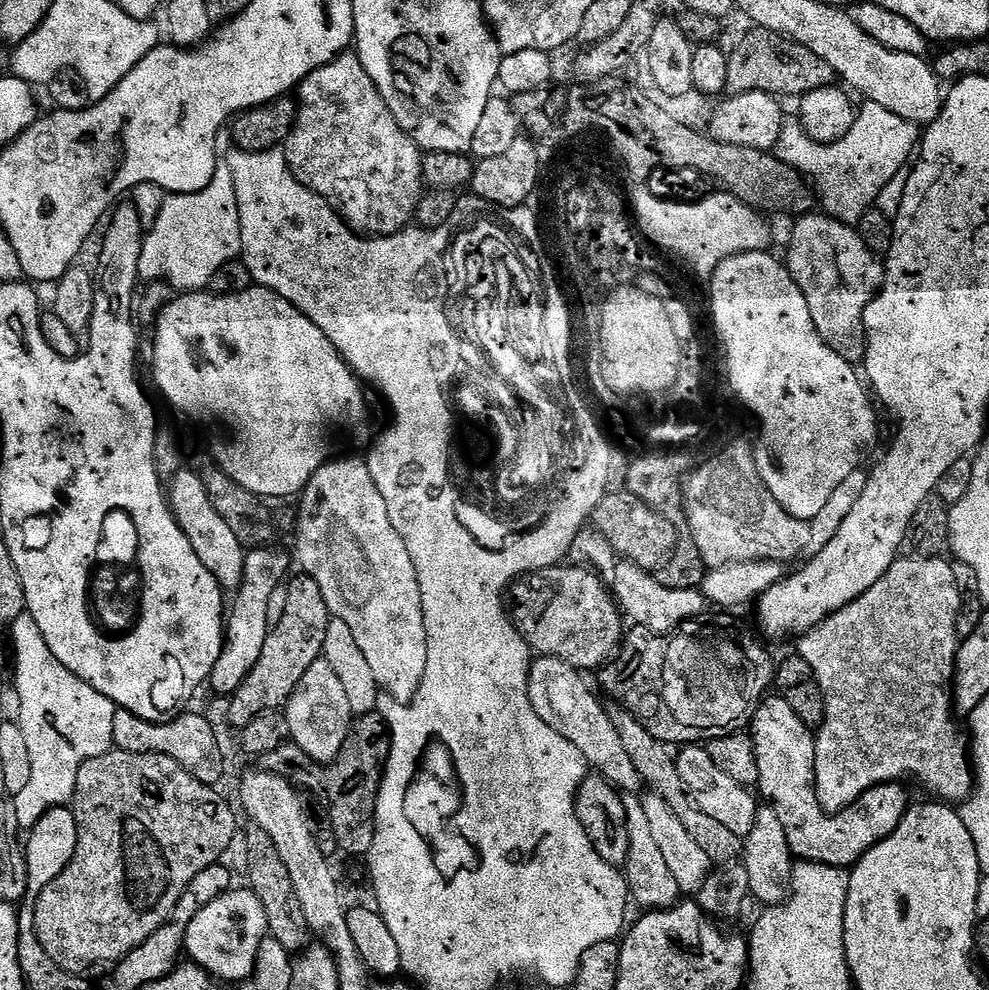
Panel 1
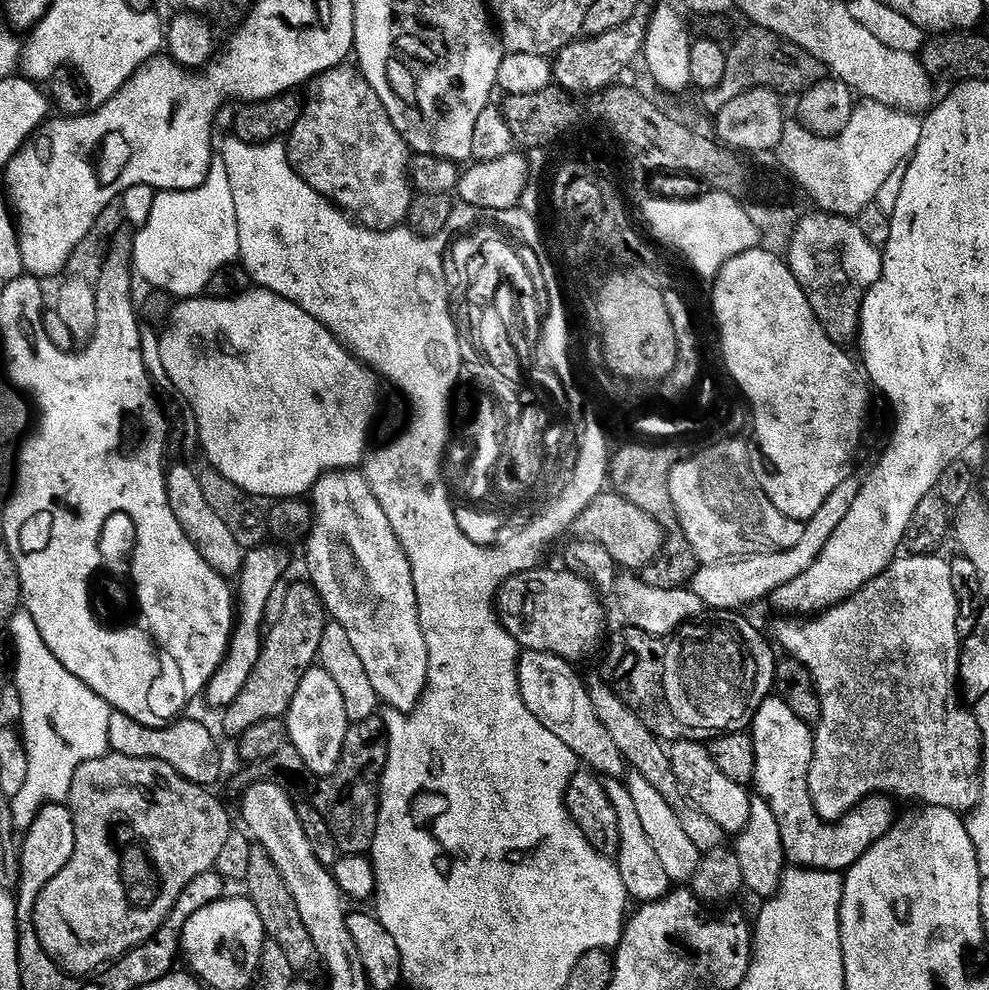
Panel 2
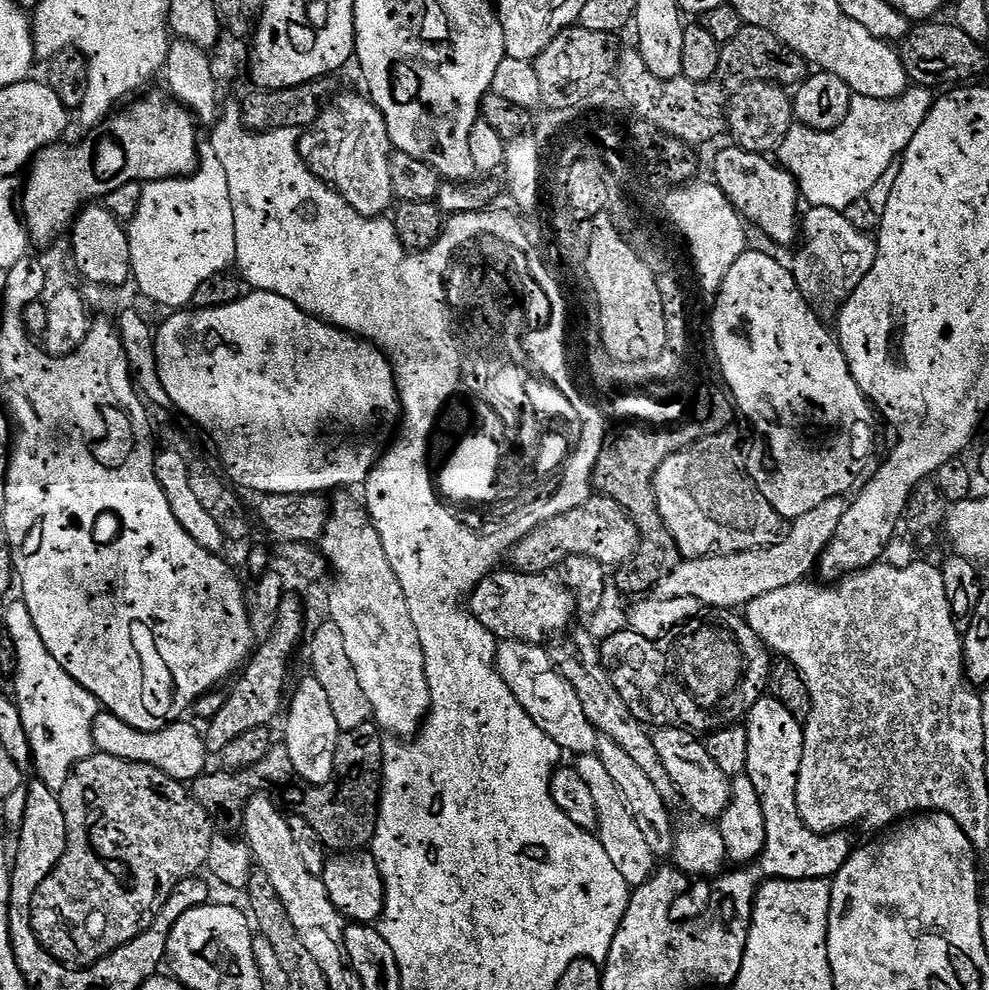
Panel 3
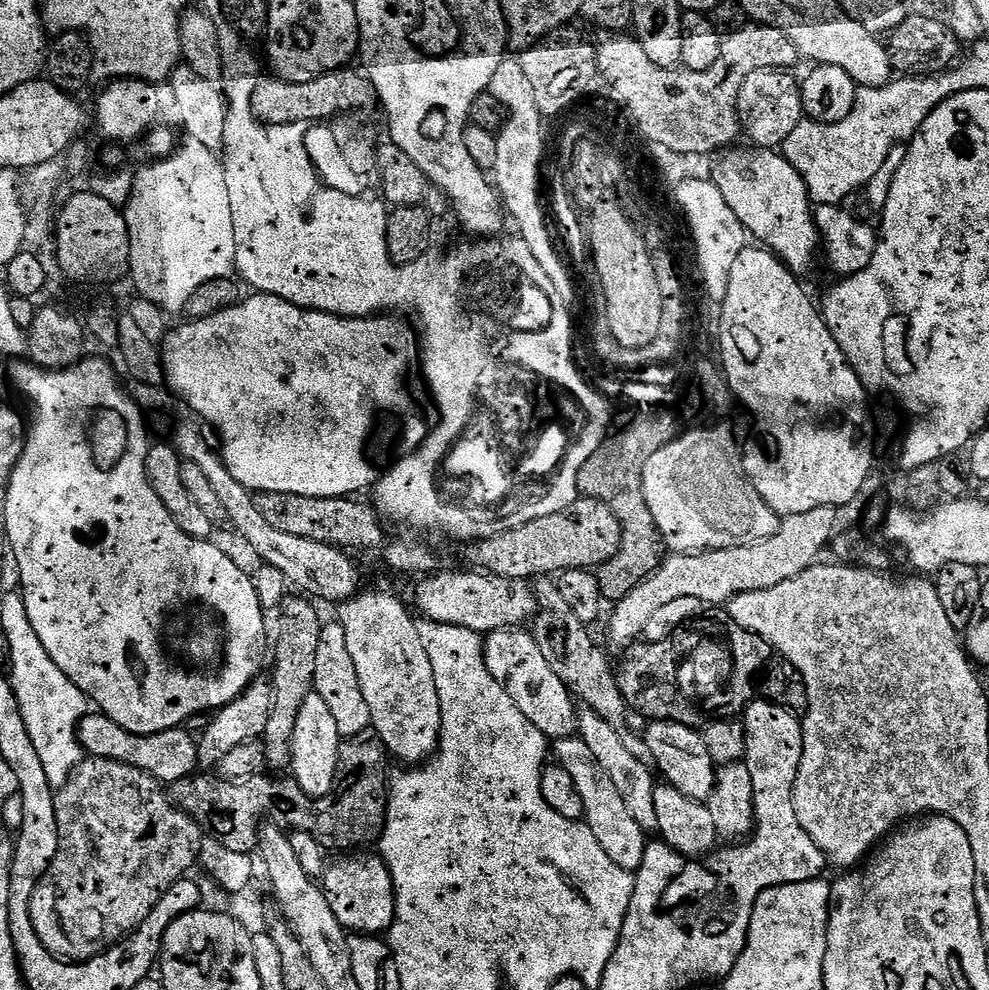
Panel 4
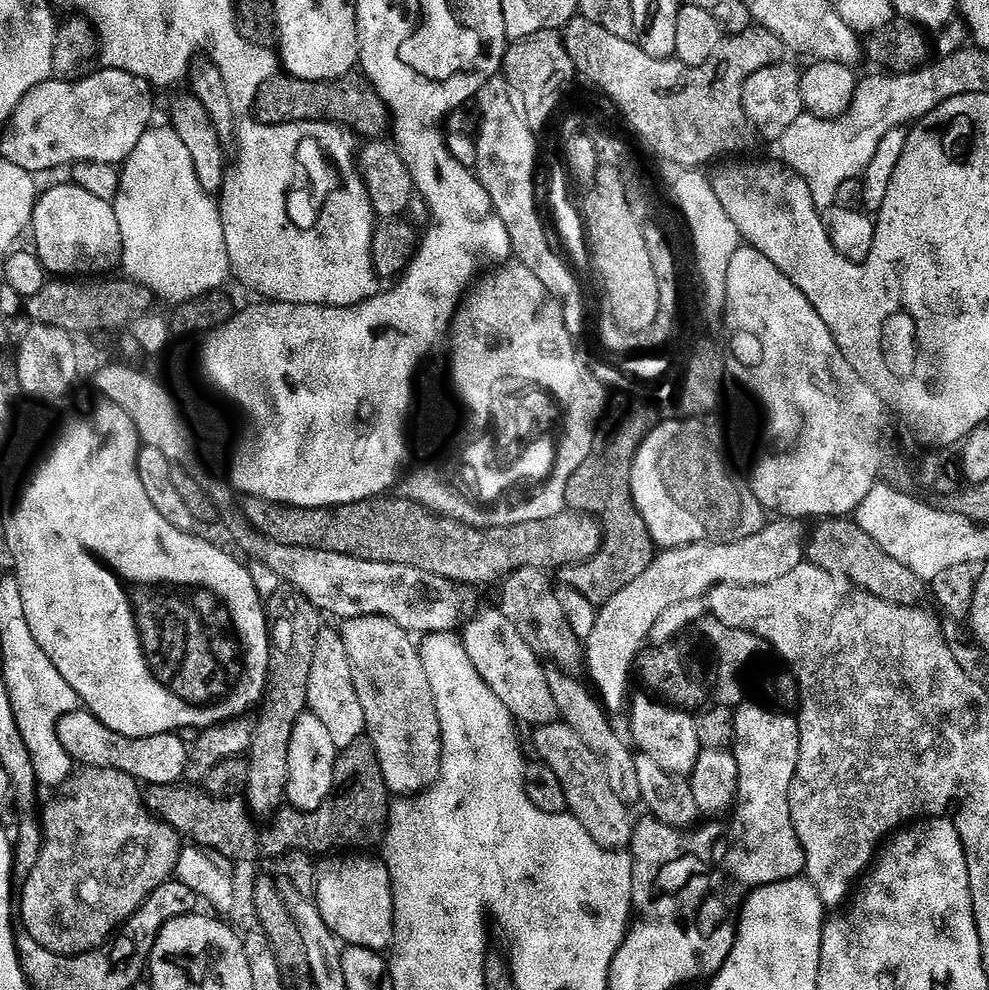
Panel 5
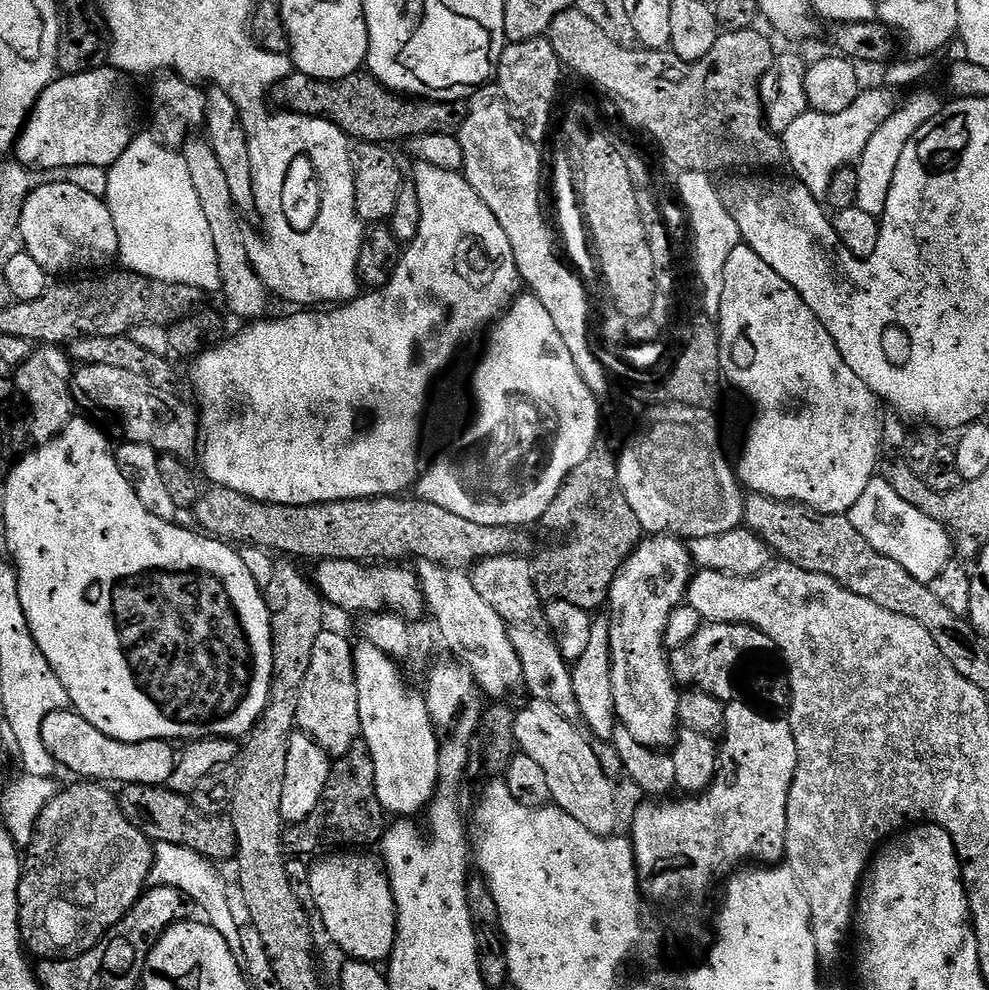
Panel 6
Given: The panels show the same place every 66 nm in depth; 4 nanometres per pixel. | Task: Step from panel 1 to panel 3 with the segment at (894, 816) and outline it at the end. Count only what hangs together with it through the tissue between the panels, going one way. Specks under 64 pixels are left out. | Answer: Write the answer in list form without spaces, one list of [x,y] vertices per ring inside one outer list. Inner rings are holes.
[[[764,694],[748,711],[746,727],[750,738],[746,775],[760,792],[762,814],[766,818],[766,846],[758,867],[768,878],[828,880],[838,870],[842,870],[844,863],[852,857],[854,843],[847,831],[831,834],[811,832],[798,814],[796,787],[804,749],[801,721],[796,720],[794,714],[782,706],[782,702],[778,702],[771,694]]]

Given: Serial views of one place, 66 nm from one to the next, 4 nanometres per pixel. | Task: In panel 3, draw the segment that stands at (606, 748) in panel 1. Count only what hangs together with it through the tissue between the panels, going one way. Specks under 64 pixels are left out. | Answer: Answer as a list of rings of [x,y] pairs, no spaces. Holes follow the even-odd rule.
[[[505,640],[496,649],[496,669],[506,686],[510,686],[514,698],[518,698],[522,710],[526,710],[538,727],[558,742],[560,749],[565,753],[576,752],[577,757],[595,753],[596,728],[590,718],[586,718],[586,710],[582,710],[582,701],[574,694],[574,686],[570,686],[554,666],[547,647],[522,640]]]

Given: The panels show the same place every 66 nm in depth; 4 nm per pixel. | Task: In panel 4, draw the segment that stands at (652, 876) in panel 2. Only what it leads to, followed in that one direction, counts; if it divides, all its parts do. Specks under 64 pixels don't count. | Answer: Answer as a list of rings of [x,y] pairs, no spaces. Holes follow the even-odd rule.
[[[579,738],[555,741],[554,760],[574,780],[574,790],[578,792],[578,798],[584,807],[583,823],[587,824],[594,838],[598,838],[598,846],[606,850],[610,862],[618,862],[622,870],[635,873],[644,861],[645,829],[640,828],[638,822],[634,822],[634,814],[626,810],[626,802],[622,802],[622,794],[614,790],[614,782],[610,782],[602,766],[594,762],[594,754],[590,754],[590,746],[586,746],[586,742],[582,742]]]

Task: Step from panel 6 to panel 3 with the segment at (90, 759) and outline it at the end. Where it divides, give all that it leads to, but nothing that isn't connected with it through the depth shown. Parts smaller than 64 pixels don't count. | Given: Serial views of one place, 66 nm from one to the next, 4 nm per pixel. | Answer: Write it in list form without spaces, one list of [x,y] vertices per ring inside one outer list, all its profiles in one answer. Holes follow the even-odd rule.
[[[101,710],[92,727],[92,742],[95,751],[110,754],[110,758],[122,758],[126,762],[142,762],[146,766],[162,770],[162,774],[170,774],[170,778],[191,782],[209,771],[210,753],[205,733],[201,729],[199,732],[195,728],[197,727],[195,723],[184,723],[173,722],[153,732],[138,730],[122,722],[122,718],[118,718],[114,713]]]

